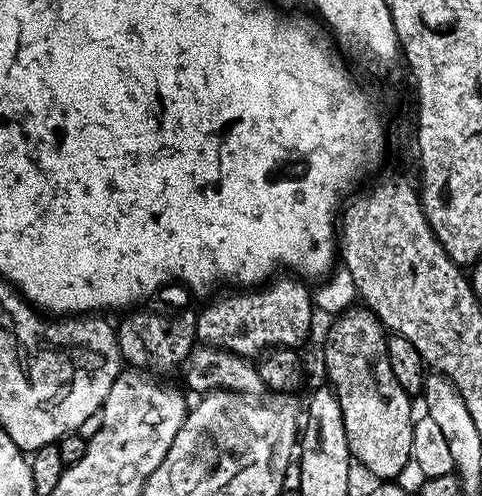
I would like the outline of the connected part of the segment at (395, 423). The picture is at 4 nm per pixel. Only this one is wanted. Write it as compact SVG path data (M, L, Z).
M353 305L331 321L332 328L324 343L324 371L342 407L342 425L346 425L346 441L352 458L373 475L373 480L395 480L412 458L414 414L413 400L390 370L386 328L363 305Z

